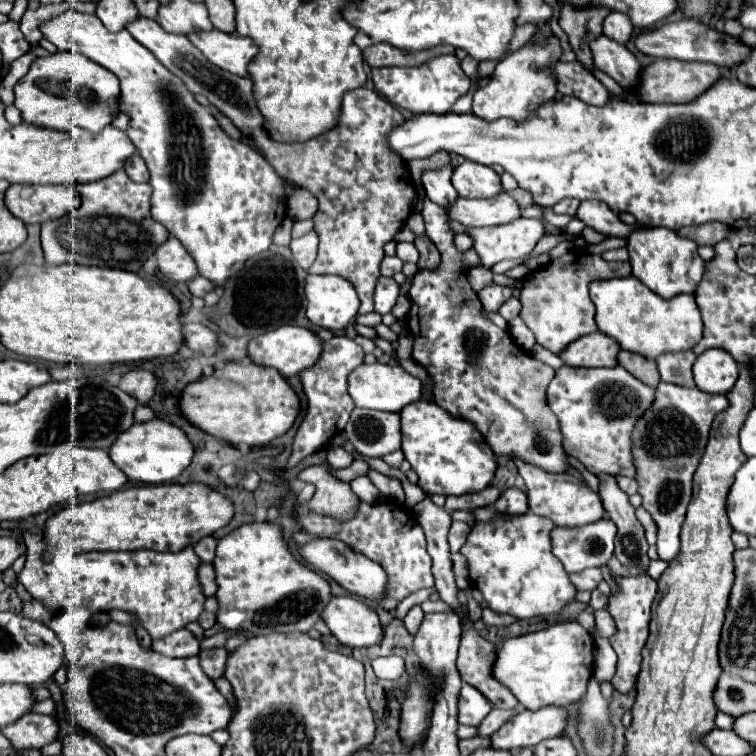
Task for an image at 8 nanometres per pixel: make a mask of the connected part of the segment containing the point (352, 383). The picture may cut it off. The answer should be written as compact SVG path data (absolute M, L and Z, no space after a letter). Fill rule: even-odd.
M361 364L349 376L349 394L361 408L373 410L387 410L387 412L401 412L407 404L421 400L423 384L419 378L405 372L399 364Z

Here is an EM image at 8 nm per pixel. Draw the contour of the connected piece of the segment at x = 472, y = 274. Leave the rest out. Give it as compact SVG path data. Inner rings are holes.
M481 266L481 268L469 270L469 282L471 282L471 286L473 286L475 292L491 286L493 284L493 272L491 272L491 268L483 268Z

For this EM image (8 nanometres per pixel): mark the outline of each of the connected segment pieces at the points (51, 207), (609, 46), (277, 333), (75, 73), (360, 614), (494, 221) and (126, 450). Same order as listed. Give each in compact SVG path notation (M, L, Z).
M11 184L5 192L5 204L25 224L41 224L75 212L81 196L75 186L65 184Z
M601 34L589 44L589 48L593 52L593 64L599 70L609 74L623 88L635 88L641 66L623 44L615 44L615 40Z
M285 324L283 328L277 328L277 330L271 330L271 332L265 332L257 338L253 338L249 344L249 358L259 366L273 366L285 378L289 378L289 376L299 374L305 368L311 368L311 364L315 364L319 360L321 348L323 348L323 340L317 334L313 334L311 330L301 328L301 326Z
M55 52L51 56L35 58L29 72L15 84L15 106L21 110L23 122L27 124L51 130L69 130L73 126L79 126L91 132L101 132L113 122L113 118L119 112L119 80L109 70L95 64L83 54Z
M333 596L323 610L323 622L345 646L365 648L383 638L383 628L375 610L353 596Z
M505 192L489 200L471 200L457 196L455 202L447 206L447 216L467 228L497 226L519 218L519 206Z
M155 418L143 424L133 424L127 432L123 432L111 446L109 456L115 464L119 464L129 480L143 484L163 484L177 478L191 464L193 452L193 442L181 428Z

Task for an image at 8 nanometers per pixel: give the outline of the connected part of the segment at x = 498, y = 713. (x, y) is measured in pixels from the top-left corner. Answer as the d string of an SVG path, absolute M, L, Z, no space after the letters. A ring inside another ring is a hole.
M491 710L483 722L477 726L477 736L483 736L483 738L489 738L503 722L511 720L517 712L511 712L511 710Z

